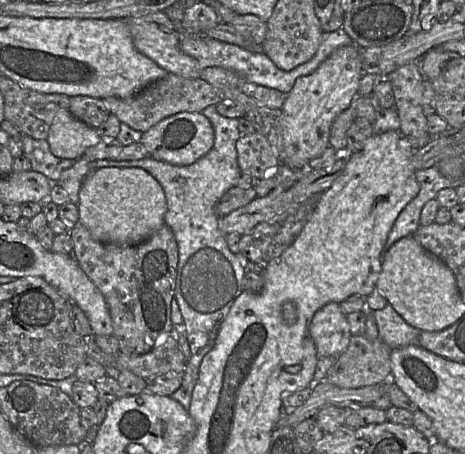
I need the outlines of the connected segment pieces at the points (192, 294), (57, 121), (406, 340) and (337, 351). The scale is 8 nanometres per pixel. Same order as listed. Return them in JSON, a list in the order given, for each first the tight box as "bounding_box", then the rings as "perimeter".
[{"bounding_box":[128,105,245,410],"perimeter":[[[215,105],[206,107],[202,114],[206,116],[214,129],[214,144],[200,159],[189,165],[173,165],[164,161],[146,157],[139,160],[128,160],[131,167],[141,168],[152,175],[161,185],[167,202],[165,224],[172,230],[178,245],[178,265],[174,290],[190,346],[190,358],[186,361],[182,374],[181,386],[170,396],[189,410],[192,392],[199,376],[200,364],[204,356],[213,348],[220,327],[227,317],[235,299],[243,292],[242,279],[245,267],[237,256],[230,251],[226,235],[219,229],[220,217],[216,213],[216,205],[220,198],[232,187],[236,186],[240,167],[237,159],[236,142],[240,138],[238,118],[224,117],[216,110]]]},{"bounding_box":[46,109,101,159],"perimeter":[[[67,109],[55,115],[46,140],[55,156],[78,159],[88,148],[97,145],[101,137],[97,129],[75,118]]]},{"bounding_box":[373,304,422,349],"perimeter":[[[391,304],[373,311],[380,339],[391,349],[418,345],[418,338],[422,332],[409,325],[392,307]]]},{"bounding_box":[309,302,351,357],"perimeter":[[[329,302],[316,311],[309,328],[317,357],[338,357],[346,351],[351,333],[340,303]]]}]

